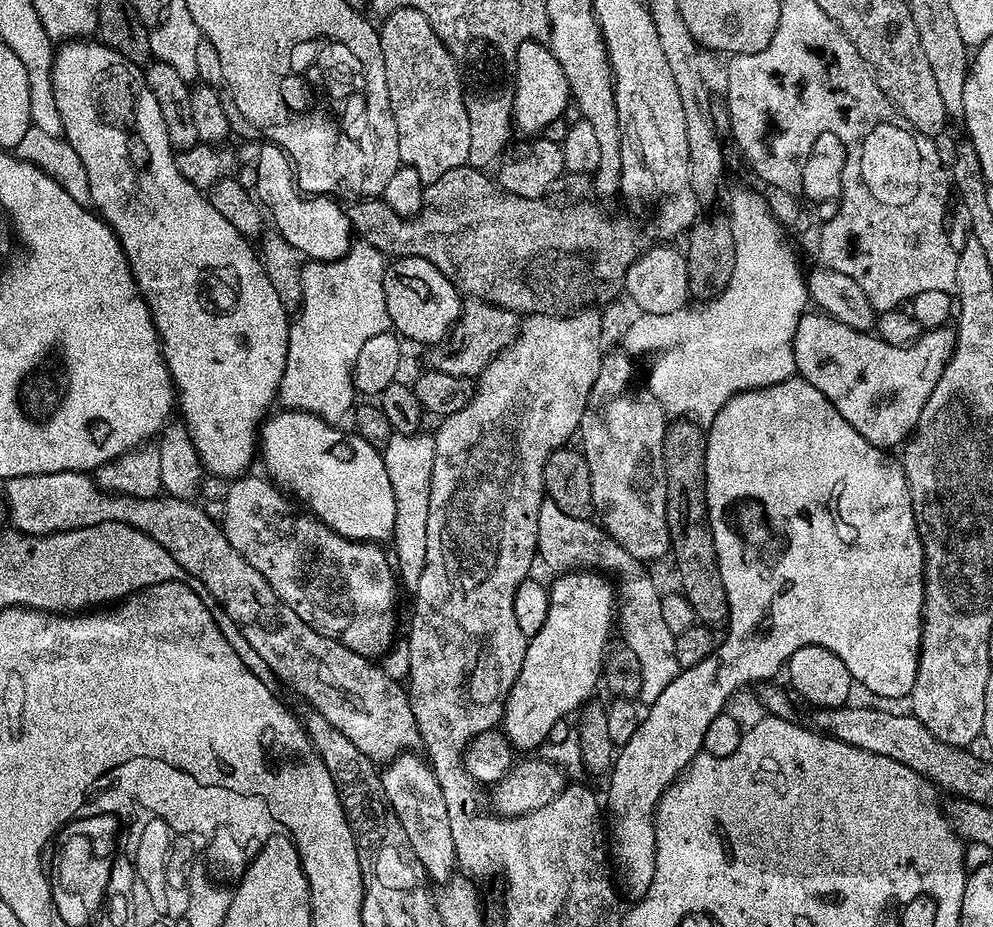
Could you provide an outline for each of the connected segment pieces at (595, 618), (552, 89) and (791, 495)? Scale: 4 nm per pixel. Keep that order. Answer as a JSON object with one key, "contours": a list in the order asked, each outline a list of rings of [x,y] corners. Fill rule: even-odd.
{"contours":[[[[568,570],[557,576],[548,588],[546,622],[530,637],[522,670],[504,704],[502,731],[516,750],[539,749],[554,722],[568,720],[571,712],[579,713],[593,699],[610,648],[608,639],[614,636],[618,596],[613,581],[596,570]]],[[[537,40],[522,42],[514,61],[512,118],[515,131],[540,134],[550,122],[563,117],[569,102],[568,79],[566,74],[562,74],[562,66],[558,66],[558,58],[554,58],[552,49],[547,44],[539,44]]],[[[799,374],[792,376],[789,380],[783,380],[777,384],[771,384],[765,388],[751,388],[745,392],[738,393],[737,396],[732,396],[730,402],[726,402],[726,406],[722,406],[722,410],[718,410],[718,414],[714,418],[714,422],[707,425],[706,439],[706,502],[708,503],[708,521],[712,527],[714,534],[714,550],[718,554],[718,566],[722,574],[722,586],[726,586],[726,602],[728,603],[728,622],[726,631],[723,633],[722,639],[719,641],[718,647],[713,655],[706,657],[698,668],[683,669],[679,675],[674,678],[674,682],[670,682],[670,686],[666,686],[666,690],[662,690],[662,694],[658,694],[658,698],[654,698],[652,704],[647,705],[646,711],[640,716],[640,725],[638,730],[634,730],[634,734],[630,737],[630,742],[619,745],[618,753],[612,762],[612,771],[606,777],[608,783],[608,804],[606,800],[606,832],[610,837],[610,868],[614,873],[614,883],[618,889],[619,895],[625,901],[635,902],[641,900],[646,894],[646,890],[650,890],[650,882],[654,882],[654,862],[656,861],[656,807],[662,798],[662,794],[669,788],[675,780],[680,779],[682,773],[687,770],[688,763],[694,757],[699,756],[703,747],[704,739],[706,738],[706,729],[710,726],[710,722],[714,722],[714,718],[718,718],[725,711],[724,708],[728,704],[728,699],[735,694],[739,688],[744,688],[747,684],[756,684],[755,686],[763,685],[765,682],[776,678],[776,675],[781,675],[782,669],[787,665],[791,655],[800,647],[816,646],[825,647],[826,650],[832,651],[846,664],[853,681],[857,685],[860,684],[868,692],[873,692],[876,696],[885,696],[888,700],[900,700],[911,697],[912,687],[914,686],[914,678],[918,674],[918,658],[920,657],[920,639],[922,638],[922,622],[924,621],[924,551],[922,550],[922,542],[918,534],[918,526],[916,525],[916,515],[914,514],[914,506],[910,498],[910,486],[908,479],[904,473],[904,465],[899,459],[892,457],[891,451],[874,446],[870,442],[866,442],[866,438],[862,438],[862,434],[858,434],[858,430],[854,430],[854,426],[850,426],[850,422],[846,422],[846,418],[842,418],[842,414],[838,414],[838,410],[834,410],[834,406],[826,398],[826,394],[822,394],[822,390],[814,390],[814,386],[810,386],[810,382],[806,382]]]]}

